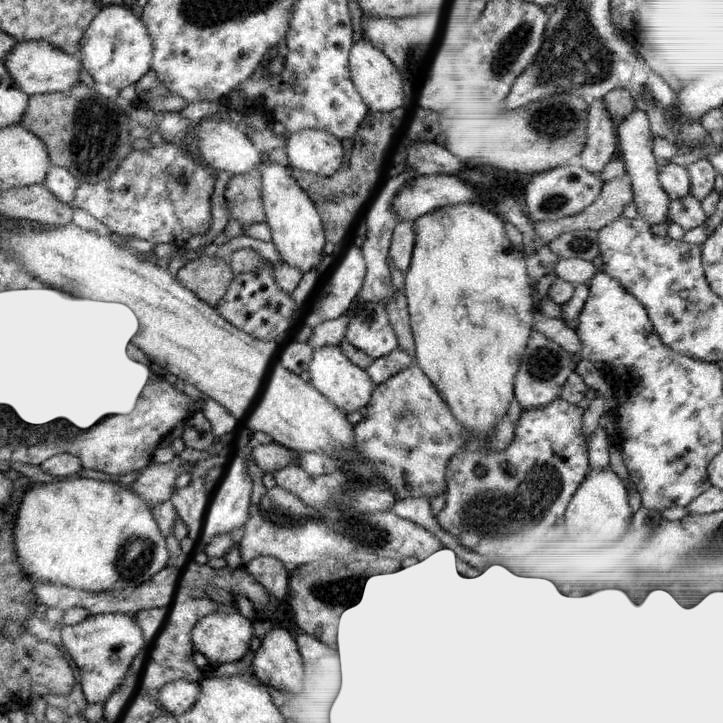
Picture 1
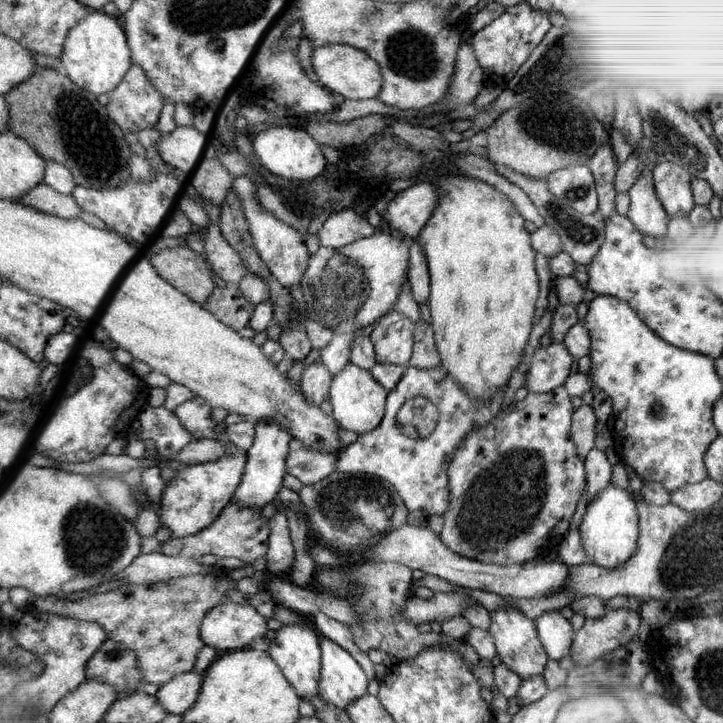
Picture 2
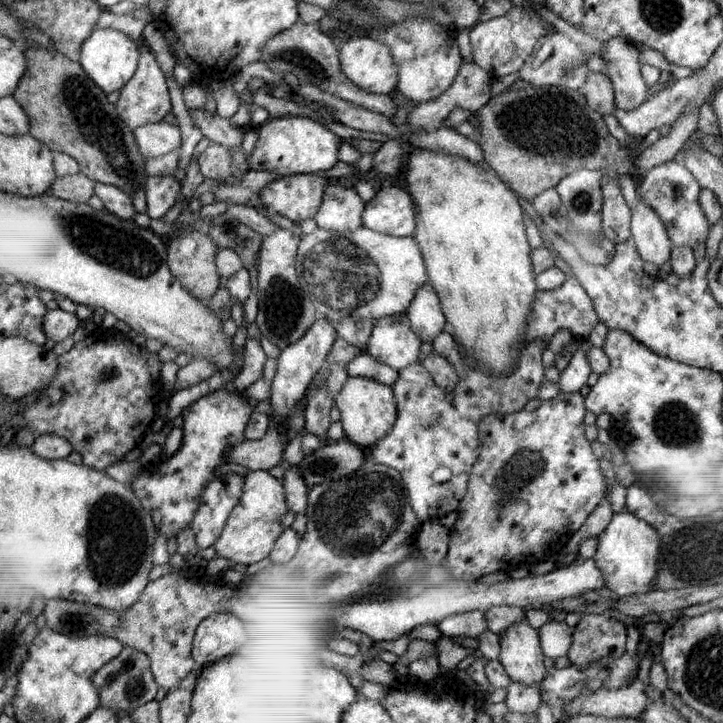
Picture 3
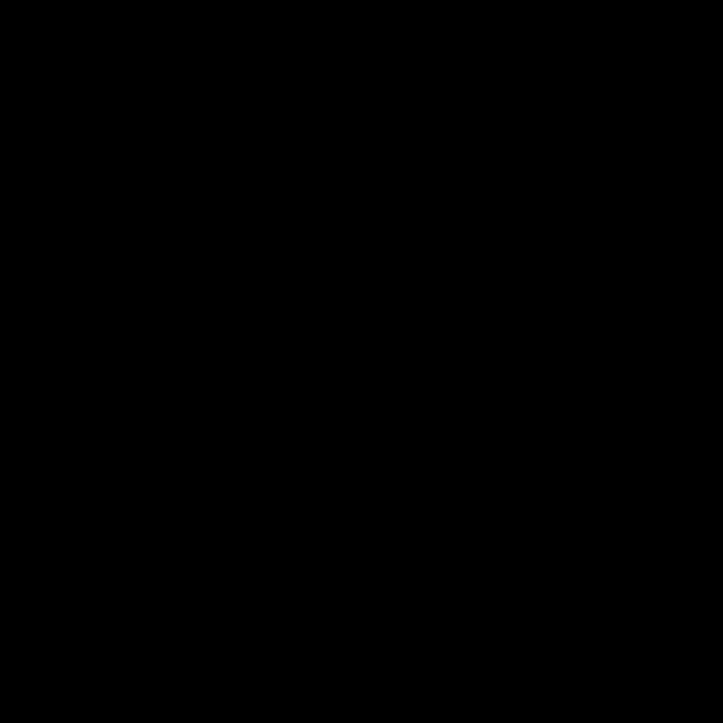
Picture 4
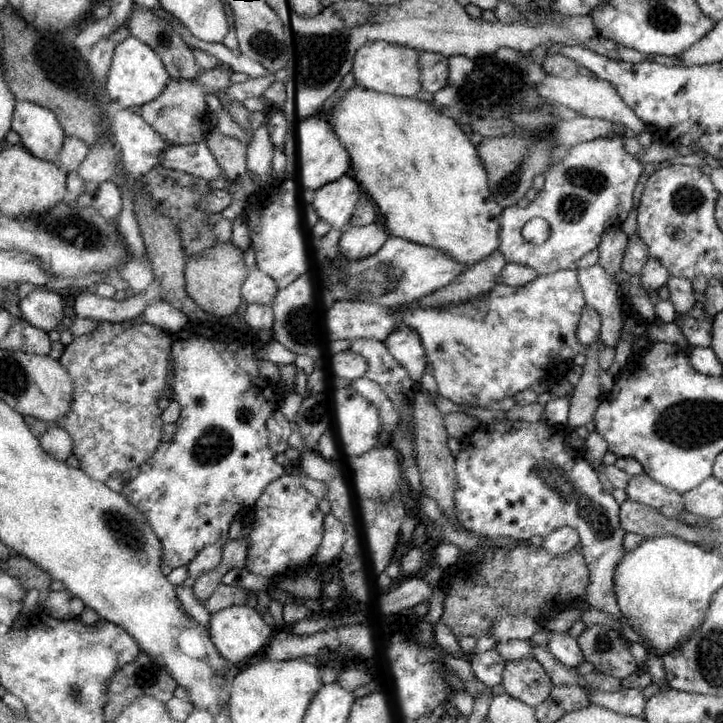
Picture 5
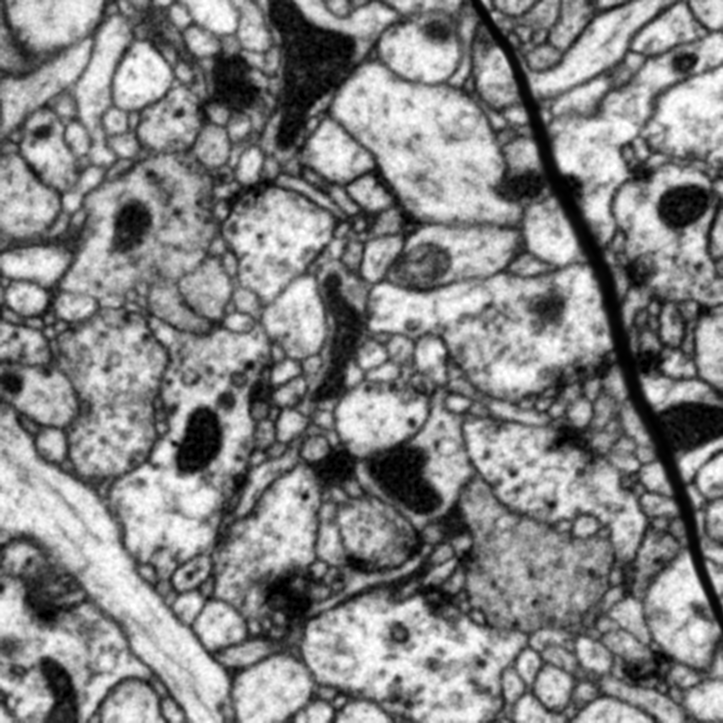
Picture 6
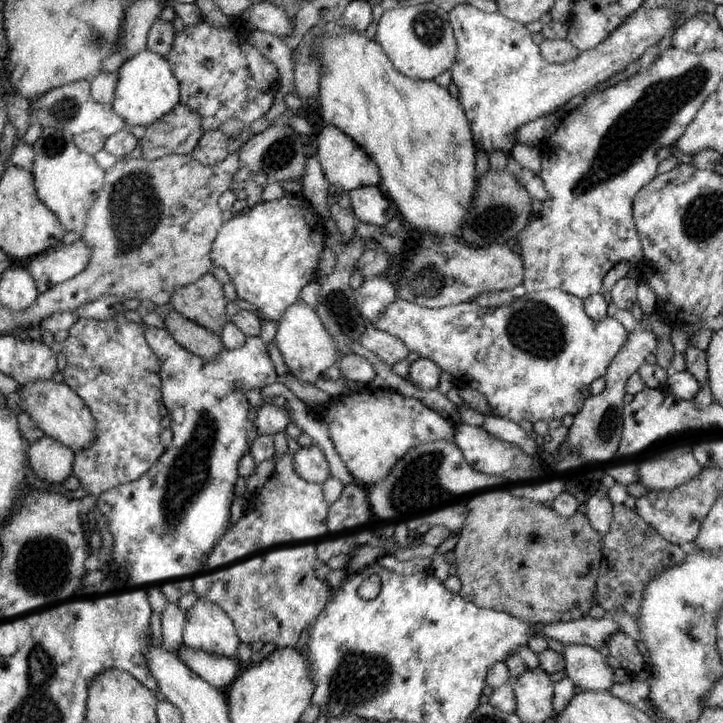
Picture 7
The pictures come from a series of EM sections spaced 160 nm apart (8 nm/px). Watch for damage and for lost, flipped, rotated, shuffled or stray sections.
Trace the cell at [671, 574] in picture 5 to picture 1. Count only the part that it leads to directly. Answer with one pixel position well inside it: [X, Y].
[598, 515]

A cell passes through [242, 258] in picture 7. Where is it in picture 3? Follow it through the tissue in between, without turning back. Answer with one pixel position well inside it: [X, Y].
[297, 196]

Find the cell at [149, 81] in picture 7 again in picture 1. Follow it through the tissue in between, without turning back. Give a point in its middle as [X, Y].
[117, 49]

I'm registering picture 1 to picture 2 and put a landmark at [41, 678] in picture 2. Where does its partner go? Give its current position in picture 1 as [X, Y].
[84, 688]

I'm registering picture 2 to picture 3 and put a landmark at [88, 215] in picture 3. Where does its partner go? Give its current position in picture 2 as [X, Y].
[92, 228]

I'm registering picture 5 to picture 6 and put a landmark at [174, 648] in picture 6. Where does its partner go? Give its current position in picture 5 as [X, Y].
[184, 647]

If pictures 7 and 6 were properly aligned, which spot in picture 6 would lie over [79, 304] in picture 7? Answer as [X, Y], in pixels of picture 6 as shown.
[78, 297]

